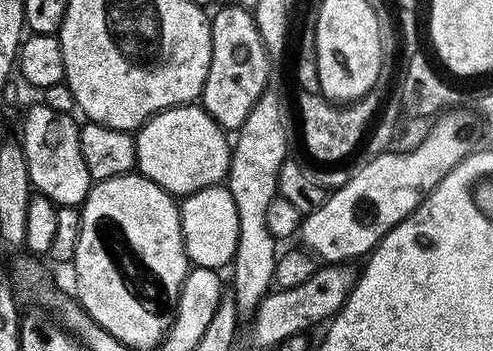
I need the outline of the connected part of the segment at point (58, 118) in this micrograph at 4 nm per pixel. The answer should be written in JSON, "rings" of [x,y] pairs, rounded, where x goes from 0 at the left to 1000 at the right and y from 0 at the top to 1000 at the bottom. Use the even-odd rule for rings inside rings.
{"rings":[[[87,296],[61,305],[49,336],[45,413],[65,538],[79,561],[112,575],[116,590],[168,590],[191,527],[166,444],[162,359],[150,339],[146,325],[110,319],[110,308]]]}

